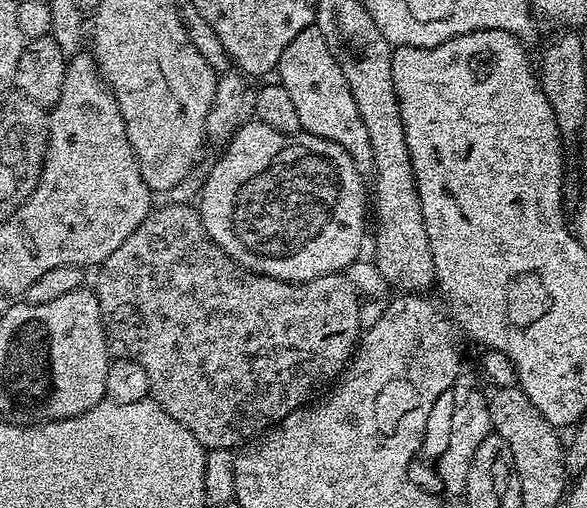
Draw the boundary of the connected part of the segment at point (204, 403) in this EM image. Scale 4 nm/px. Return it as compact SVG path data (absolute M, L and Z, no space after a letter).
M166 204L163 208L155 207L146 215L144 222L108 254L108 258L97 269L98 288L96 295L102 325L106 331L106 342L111 357L123 360L134 360L144 366L144 374L148 374L150 396L167 412L184 430L192 434L202 443L202 447L237 449L278 424L289 412L295 412L307 402L313 401L319 395L318 391L329 389L342 375L346 365L350 363L355 347L360 339L358 326L358 305L360 293L350 281L349 275L333 272L327 276L318 276L314 280L277 280L271 276L262 276L258 272L247 272L238 267L231 256L220 245L215 244L206 234L206 227L202 225L201 215L194 212L186 204Z

